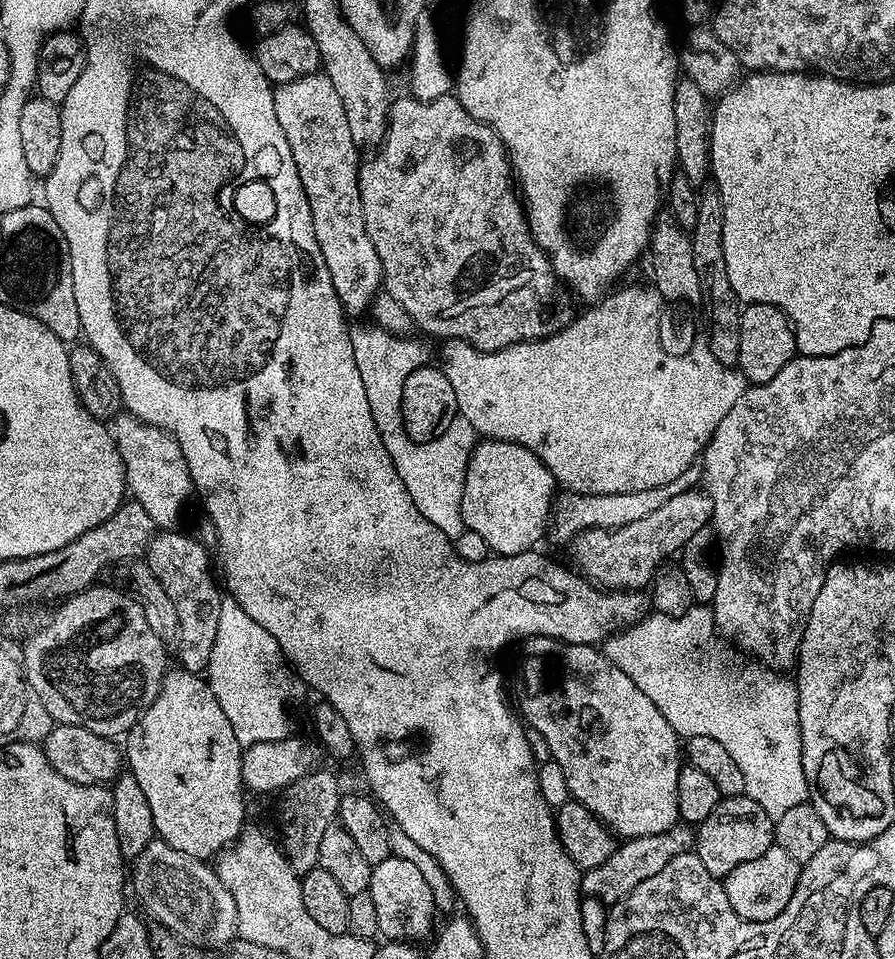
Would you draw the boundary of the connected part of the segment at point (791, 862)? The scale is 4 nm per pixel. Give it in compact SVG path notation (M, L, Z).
M773 846L766 850L766 854L754 858L754 862L744 862L742 866L730 870L730 874L723 877L722 883L734 914L750 922L766 922L770 918L778 918L778 914L786 910L790 898L794 898L794 890L800 881L801 867L802 864L786 850Z

